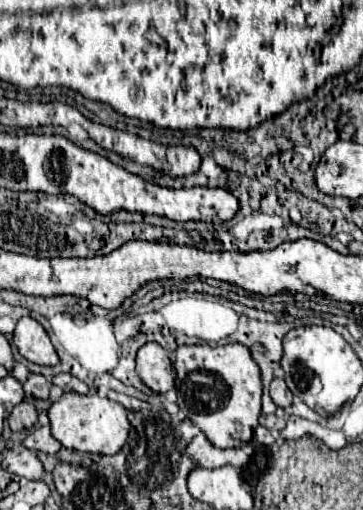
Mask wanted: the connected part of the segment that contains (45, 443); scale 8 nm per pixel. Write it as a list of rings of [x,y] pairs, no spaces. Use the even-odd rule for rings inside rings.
[[[41,426],[35,432],[31,432],[29,436],[25,436],[23,446],[33,452],[47,452],[47,454],[57,454],[61,448],[61,444],[51,436],[49,426]]]

